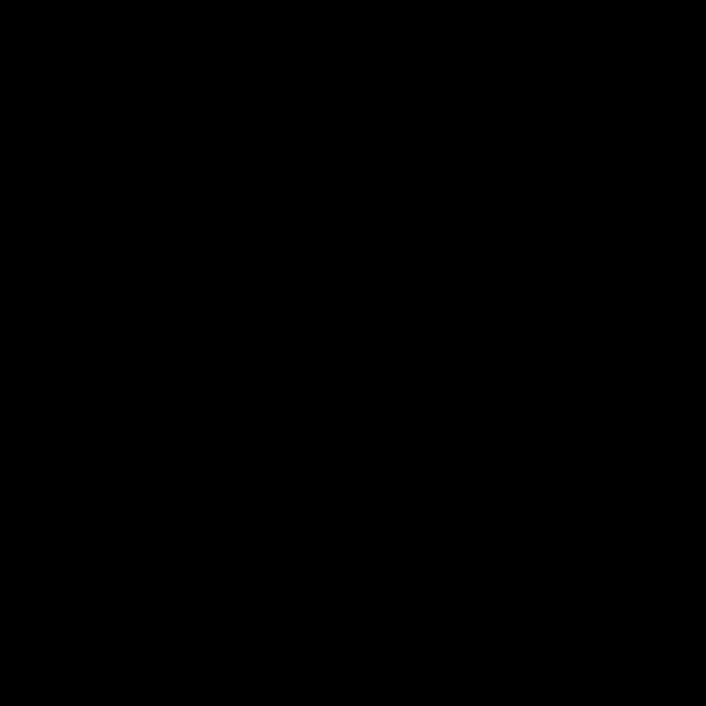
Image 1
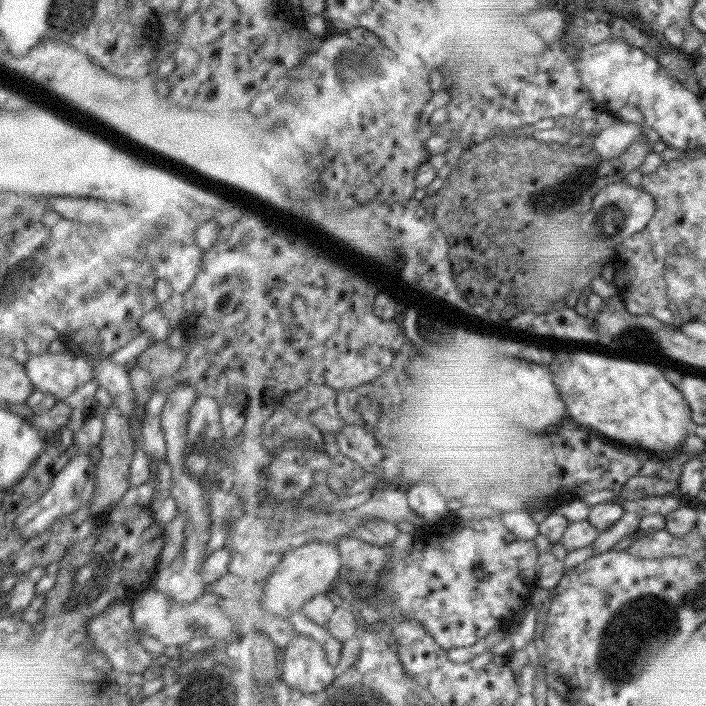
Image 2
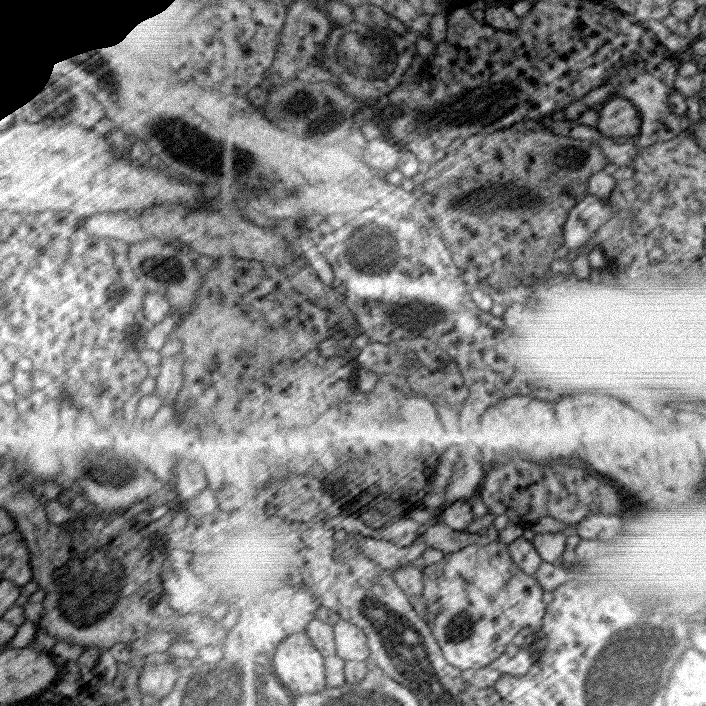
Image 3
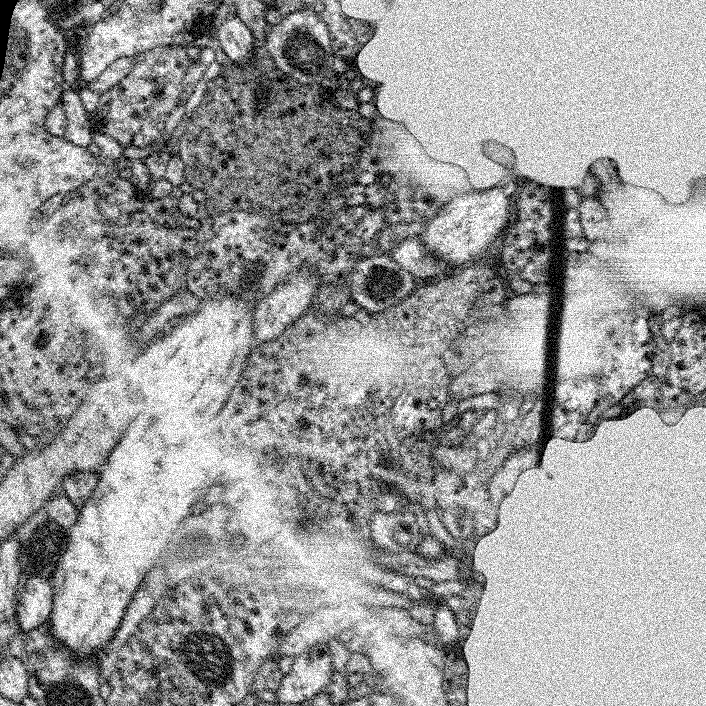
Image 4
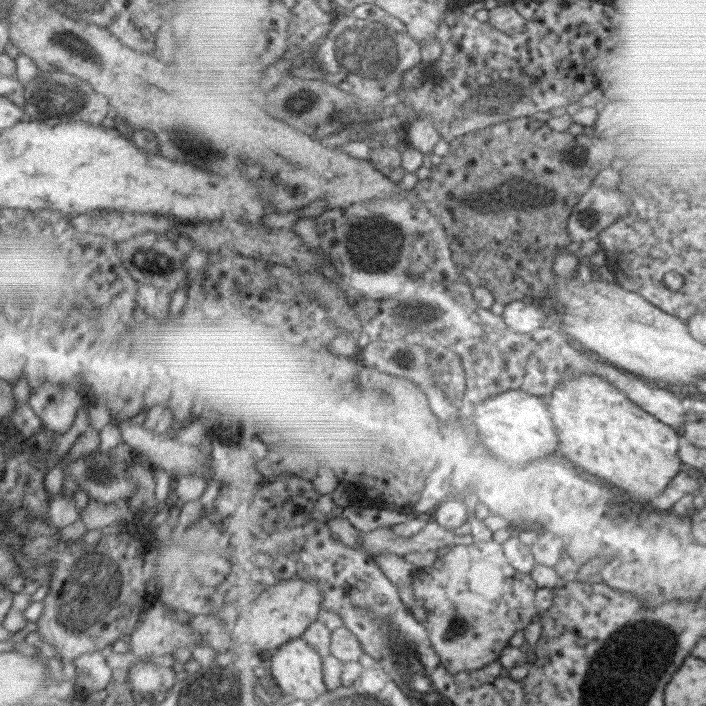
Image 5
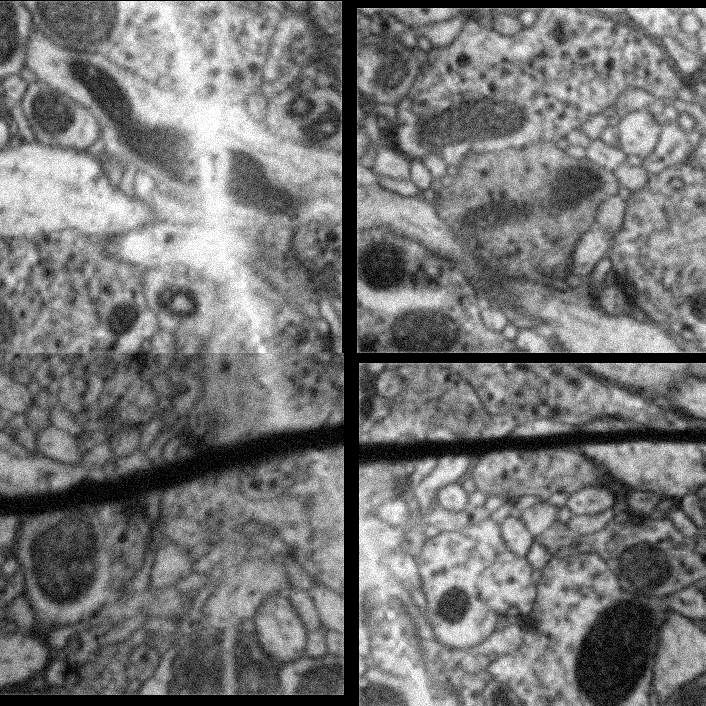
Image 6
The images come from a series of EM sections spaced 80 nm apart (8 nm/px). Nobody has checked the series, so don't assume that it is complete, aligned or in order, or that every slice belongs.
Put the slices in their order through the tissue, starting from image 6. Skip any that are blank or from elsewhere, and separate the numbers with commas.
6, 3, 5, 2, 4

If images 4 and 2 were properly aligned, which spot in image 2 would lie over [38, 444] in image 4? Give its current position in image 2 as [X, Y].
[157, 94]

